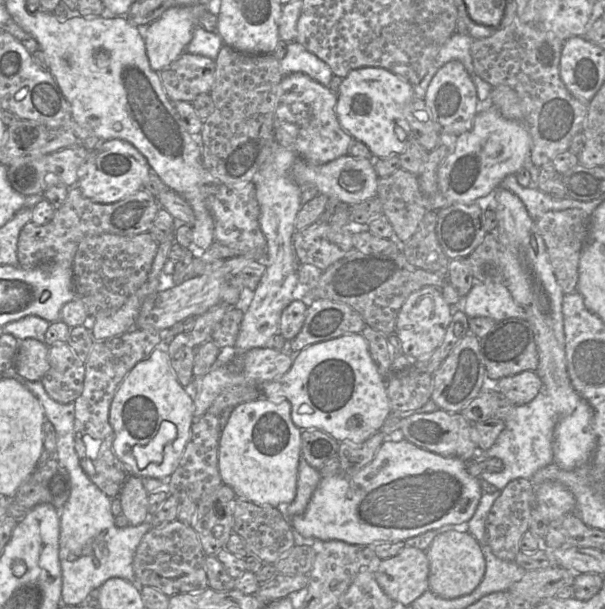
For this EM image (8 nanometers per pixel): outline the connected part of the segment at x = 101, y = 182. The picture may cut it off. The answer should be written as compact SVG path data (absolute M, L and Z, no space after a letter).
M120 139L102 141L81 166L77 182L82 194L93 202L110 204L144 188L151 172L146 158L129 142Z

